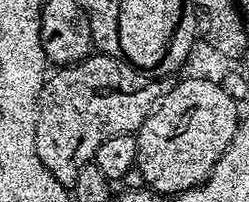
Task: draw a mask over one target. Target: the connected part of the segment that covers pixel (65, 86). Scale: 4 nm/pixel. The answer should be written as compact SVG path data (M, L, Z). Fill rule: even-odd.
M91 54L80 64L57 67L53 71L56 73L45 79L40 92L36 123L38 158L58 183L65 186L74 183L84 164L95 161L98 146L102 146L106 138L135 133L166 91L159 79L152 78L149 84L133 92L100 92L99 59L99 55Z

